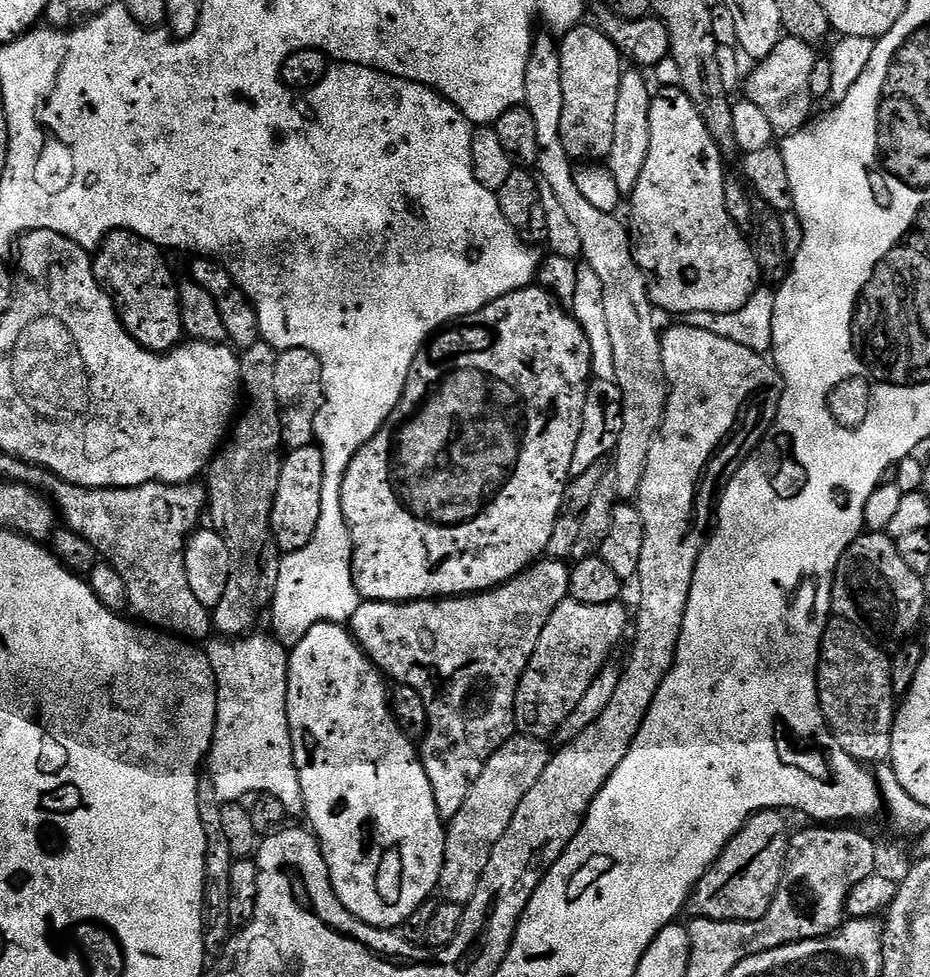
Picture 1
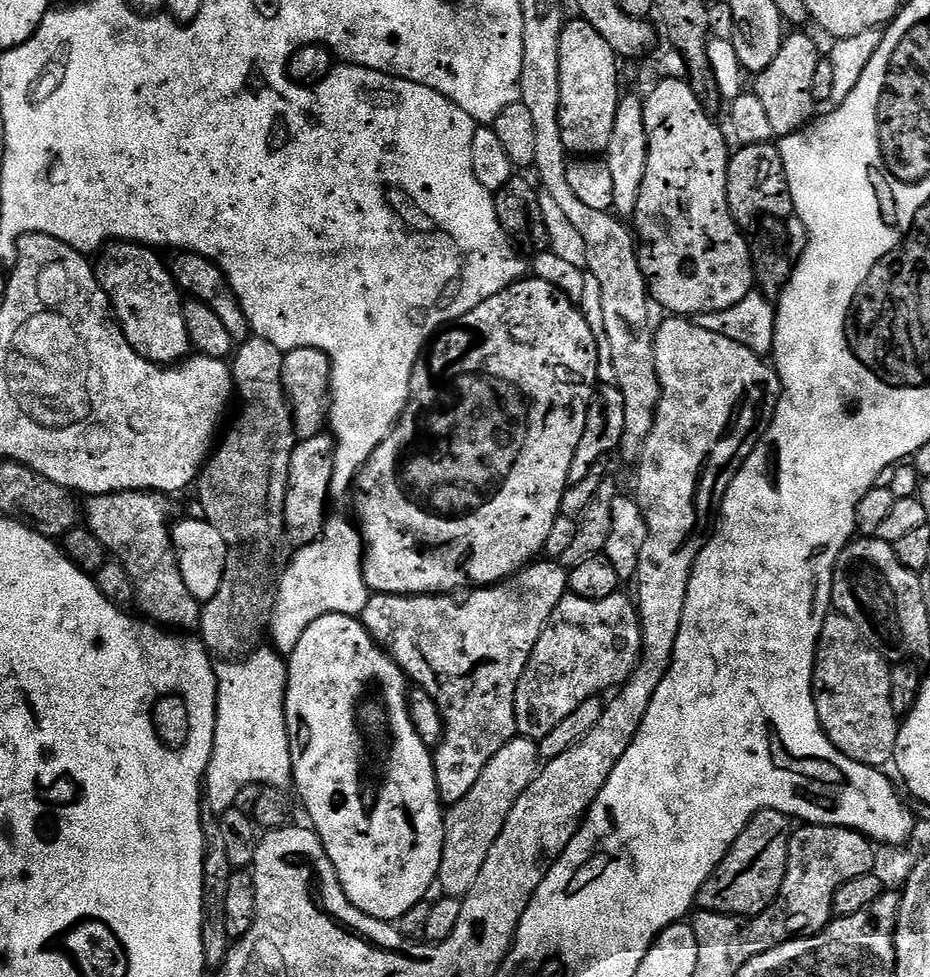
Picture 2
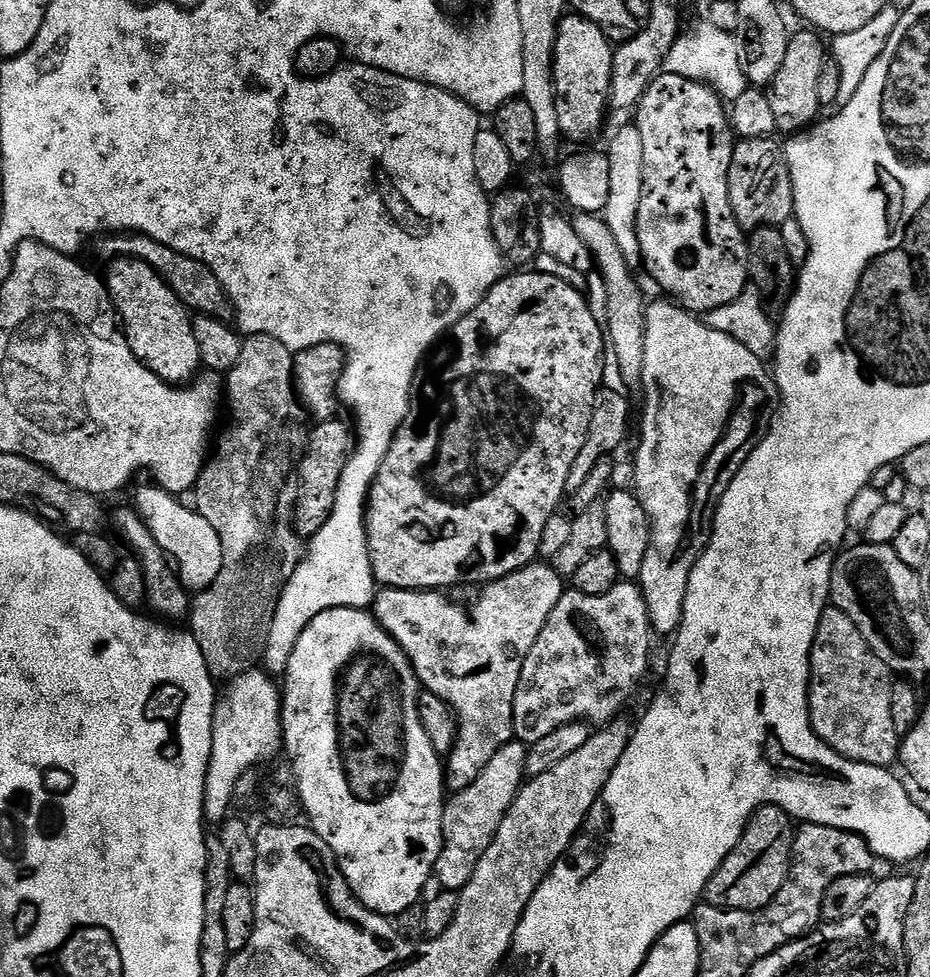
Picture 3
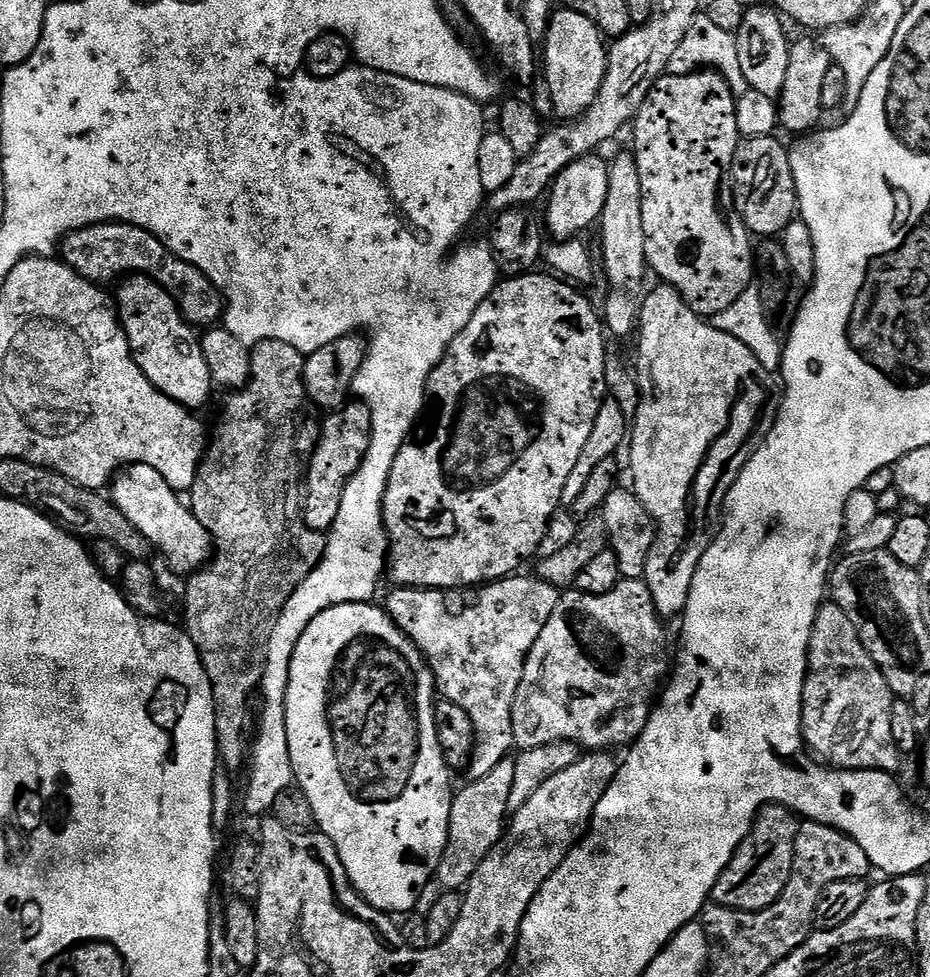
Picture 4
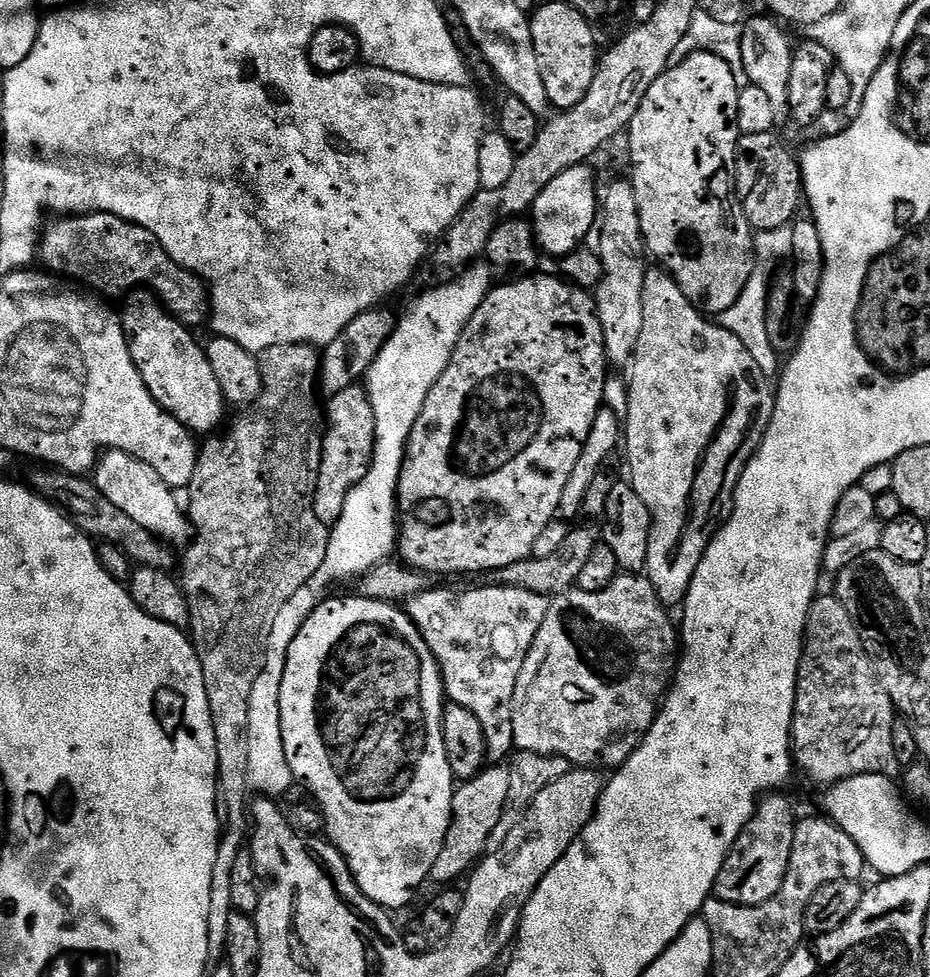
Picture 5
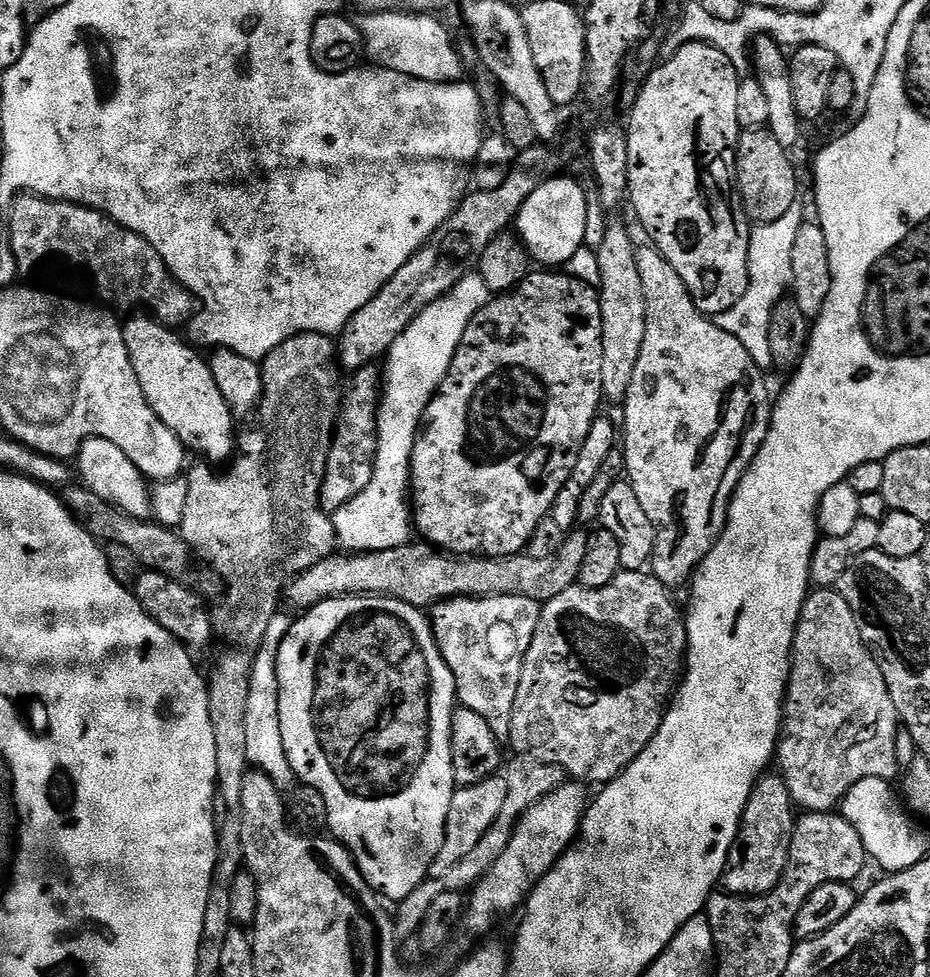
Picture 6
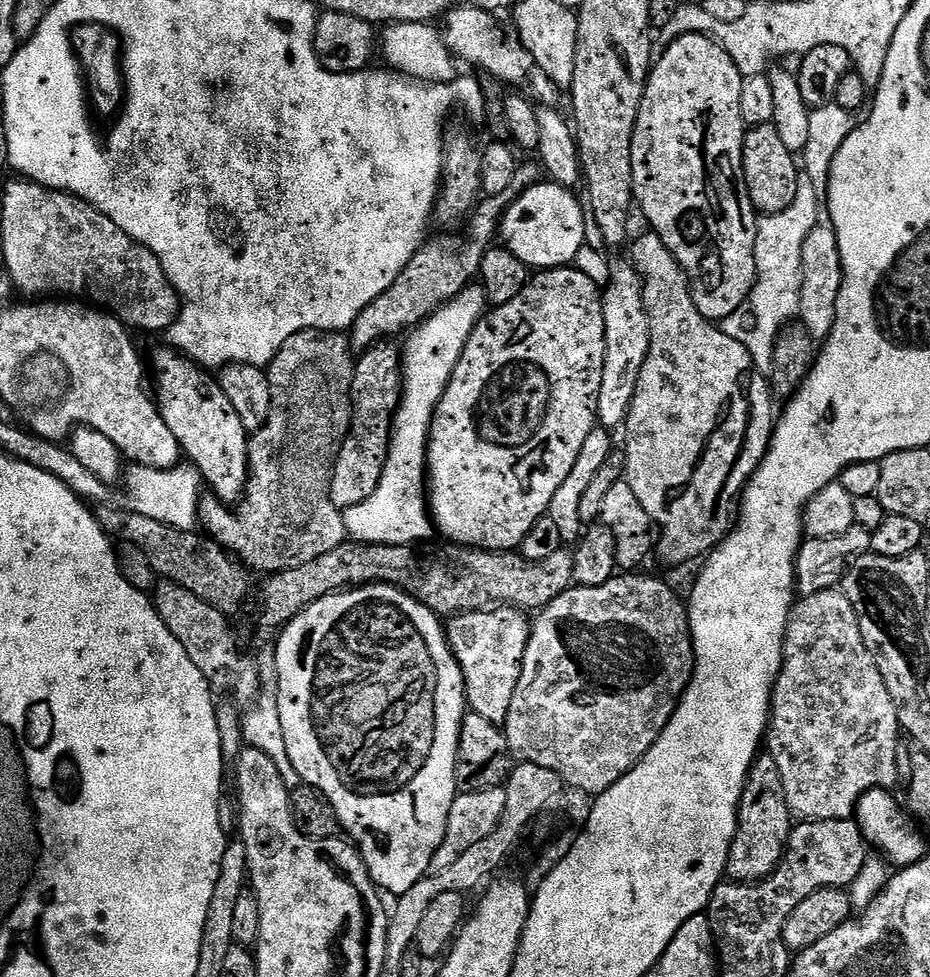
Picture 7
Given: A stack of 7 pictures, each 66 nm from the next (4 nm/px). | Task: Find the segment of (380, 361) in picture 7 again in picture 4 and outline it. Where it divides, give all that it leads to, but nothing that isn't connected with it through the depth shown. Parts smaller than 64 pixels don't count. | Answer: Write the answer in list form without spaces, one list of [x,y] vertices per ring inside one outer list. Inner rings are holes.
[[[362,402],[352,403],[345,403],[344,407],[329,411],[325,415],[328,417],[323,417],[320,425],[320,441],[314,450],[312,459],[308,461],[308,470],[302,485],[304,521],[310,530],[321,534],[327,533],[334,526],[334,522],[338,518],[338,510],[342,506],[342,494],[346,490],[350,478],[354,478],[358,466],[362,466],[364,459],[372,451],[372,445],[370,444],[370,438],[372,437],[372,415],[370,410]]]

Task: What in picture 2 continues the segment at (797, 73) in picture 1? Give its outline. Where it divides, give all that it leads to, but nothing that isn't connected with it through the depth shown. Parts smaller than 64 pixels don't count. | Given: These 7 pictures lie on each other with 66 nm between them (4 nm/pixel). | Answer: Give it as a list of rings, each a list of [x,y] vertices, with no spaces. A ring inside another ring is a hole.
[[[792,30],[785,35],[774,62],[755,77],[754,95],[762,101],[762,106],[770,117],[773,137],[776,138],[783,138],[792,135],[793,132],[801,131],[813,119],[812,111],[817,111],[818,108],[812,91],[814,90],[814,70],[818,70],[822,52],[806,33],[800,31],[804,30]]]

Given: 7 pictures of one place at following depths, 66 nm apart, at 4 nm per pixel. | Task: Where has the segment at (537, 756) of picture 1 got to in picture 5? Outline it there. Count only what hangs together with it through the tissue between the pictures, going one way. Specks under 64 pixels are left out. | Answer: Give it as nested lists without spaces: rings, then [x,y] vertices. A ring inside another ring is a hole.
[[[504,766],[485,767],[473,780],[463,781],[453,791],[452,821],[442,846],[442,854],[438,854],[438,862],[434,862],[432,867],[433,881],[437,880],[440,886],[448,886],[451,880],[459,876],[467,877],[471,873],[488,852],[490,834],[494,834],[494,826],[498,826],[498,818],[502,818],[502,810],[506,806],[506,794],[510,794],[510,774]]]

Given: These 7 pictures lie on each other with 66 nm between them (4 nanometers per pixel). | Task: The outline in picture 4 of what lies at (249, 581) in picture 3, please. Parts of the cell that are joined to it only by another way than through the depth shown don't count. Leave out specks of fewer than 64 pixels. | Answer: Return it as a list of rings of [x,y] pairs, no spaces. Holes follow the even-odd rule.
[[[264,340],[261,344],[255,345],[251,349],[252,361],[250,370],[252,377],[248,380],[248,385],[239,390],[233,391],[232,396],[224,404],[224,409],[220,412],[220,425],[216,428],[216,437],[211,437],[210,447],[205,451],[204,458],[200,462],[200,469],[196,475],[194,486],[190,489],[190,507],[192,513],[206,526],[206,530],[212,536],[212,547],[214,549],[212,559],[205,564],[198,572],[192,573],[187,577],[184,588],[184,621],[182,627],[187,632],[188,637],[194,642],[194,646],[200,655],[202,666],[206,670],[206,678],[210,678],[210,686],[214,694],[216,703],[216,750],[218,760],[221,765],[228,768],[245,767],[246,764],[246,740],[244,744],[244,726],[248,722],[248,698],[259,689],[260,679],[266,670],[266,654],[270,650],[270,634],[274,634],[274,622],[282,614],[286,602],[290,602],[290,594],[316,567],[320,565],[320,560],[324,557],[325,537],[319,532],[310,530],[304,521],[302,511],[302,485],[308,470],[308,461],[312,459],[314,450],[320,441],[321,421],[316,420],[317,413],[308,398],[308,392],[304,389],[304,358],[305,353],[299,352],[294,346],[286,342],[277,340]]]

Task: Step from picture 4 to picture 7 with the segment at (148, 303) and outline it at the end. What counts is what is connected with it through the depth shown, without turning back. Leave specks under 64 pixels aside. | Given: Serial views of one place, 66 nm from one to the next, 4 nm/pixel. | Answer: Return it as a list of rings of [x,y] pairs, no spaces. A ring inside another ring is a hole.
[[[163,346],[152,356],[152,368],[156,371],[156,392],[154,399],[160,409],[160,417],[170,426],[170,434],[180,443],[181,453],[200,473],[200,479],[208,484],[213,495],[225,504],[232,506],[243,497],[244,487],[248,485],[248,442],[250,434],[242,426],[242,418],[238,418],[238,410],[234,410],[230,398],[222,390],[219,379],[211,371],[189,360],[183,352],[177,352],[171,346]]]

